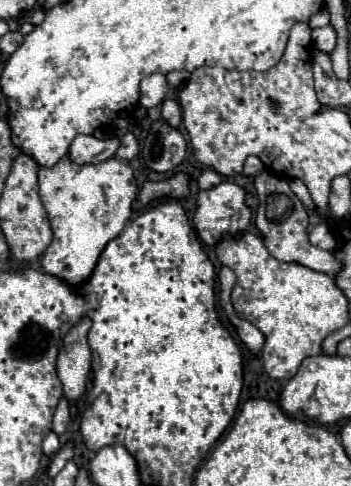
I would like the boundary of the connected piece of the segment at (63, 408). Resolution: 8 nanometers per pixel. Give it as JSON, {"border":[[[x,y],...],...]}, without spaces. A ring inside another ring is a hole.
{"border":[[[62,398],[58,408],[56,408],[56,414],[54,414],[54,432],[58,436],[62,436],[66,432],[68,424],[70,422],[70,410],[68,410],[68,400]]]}

